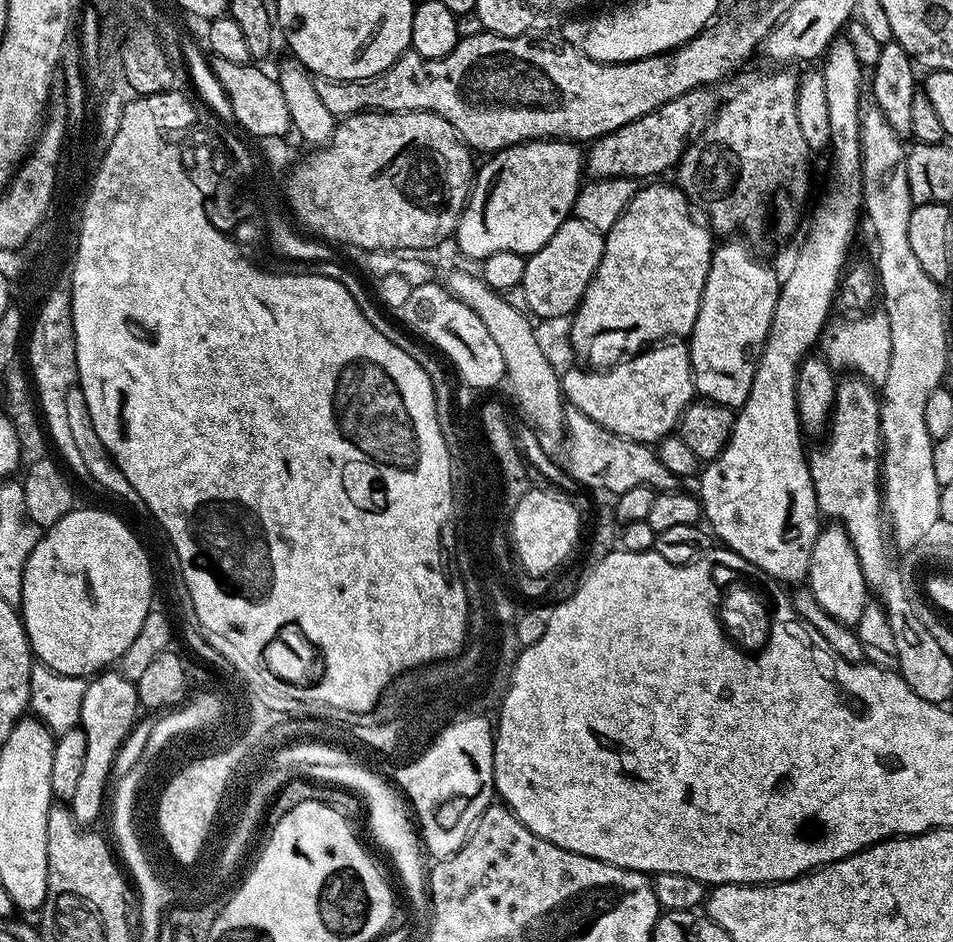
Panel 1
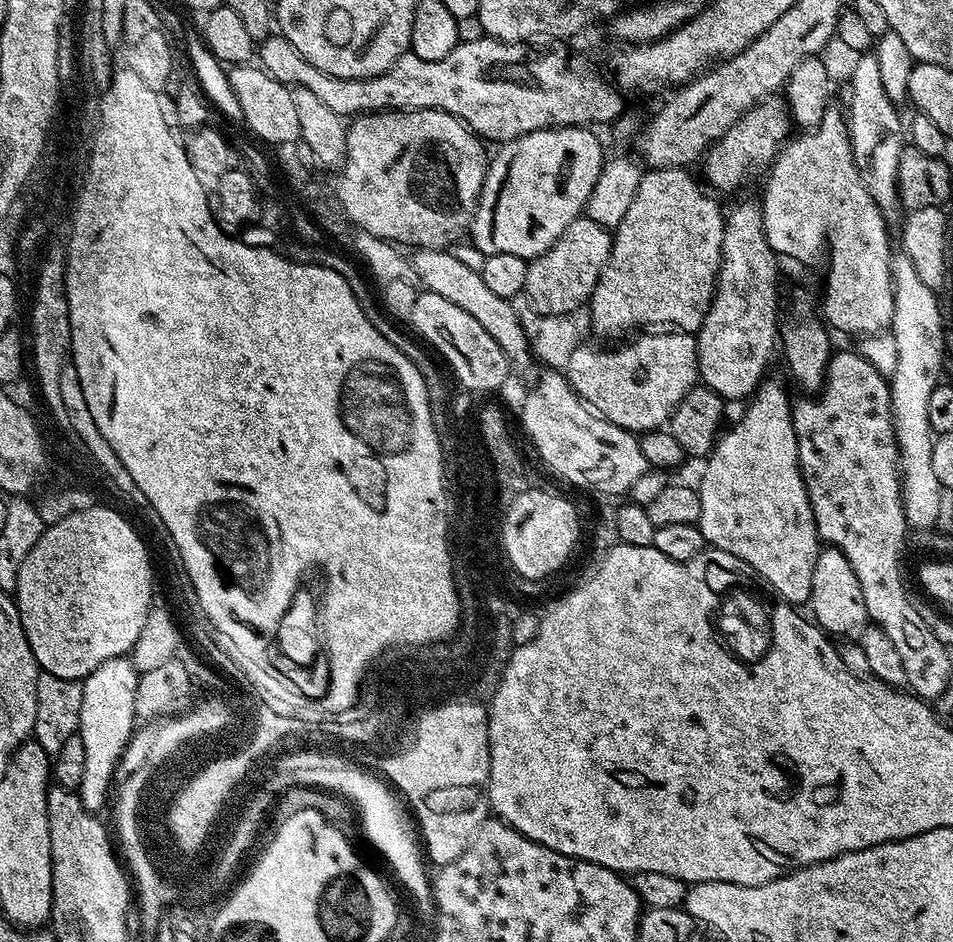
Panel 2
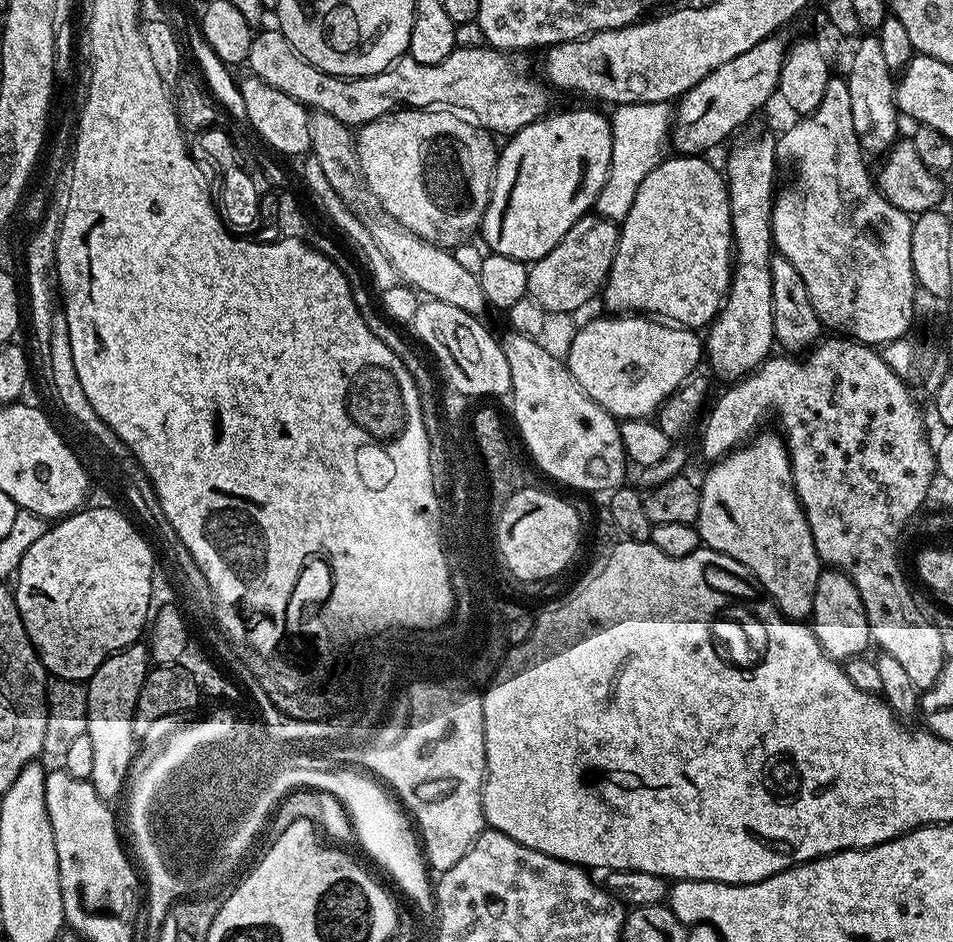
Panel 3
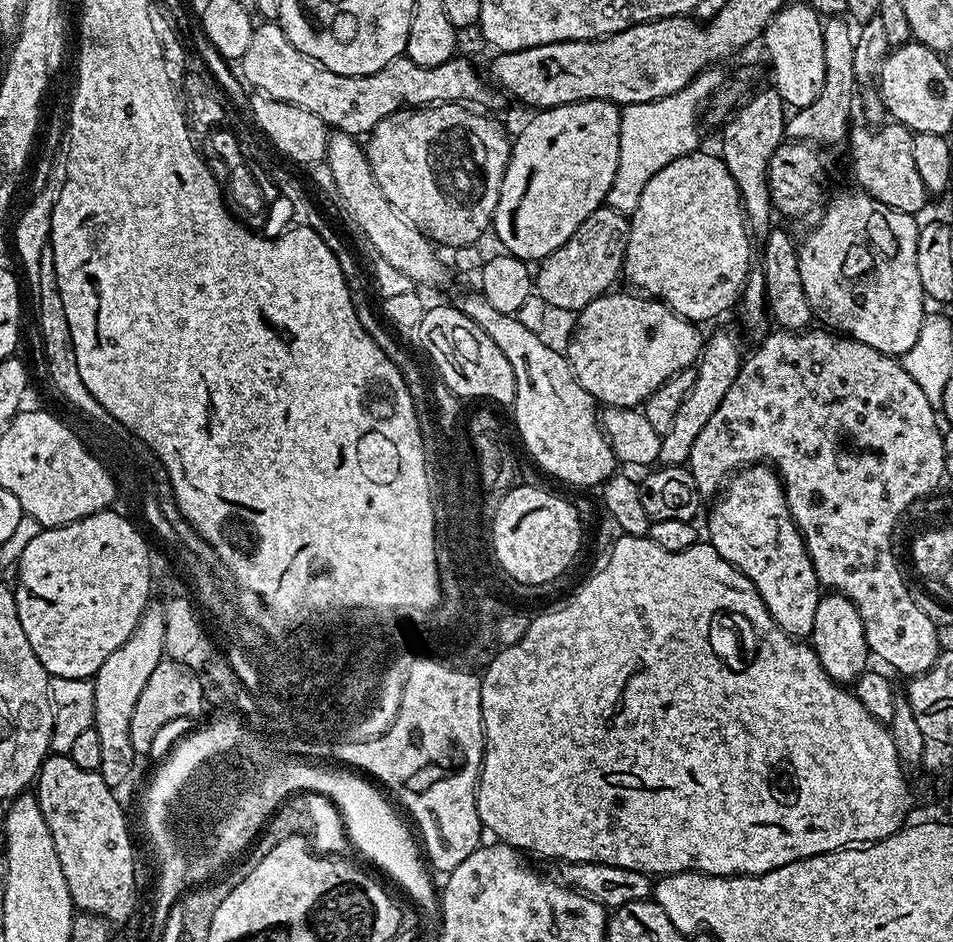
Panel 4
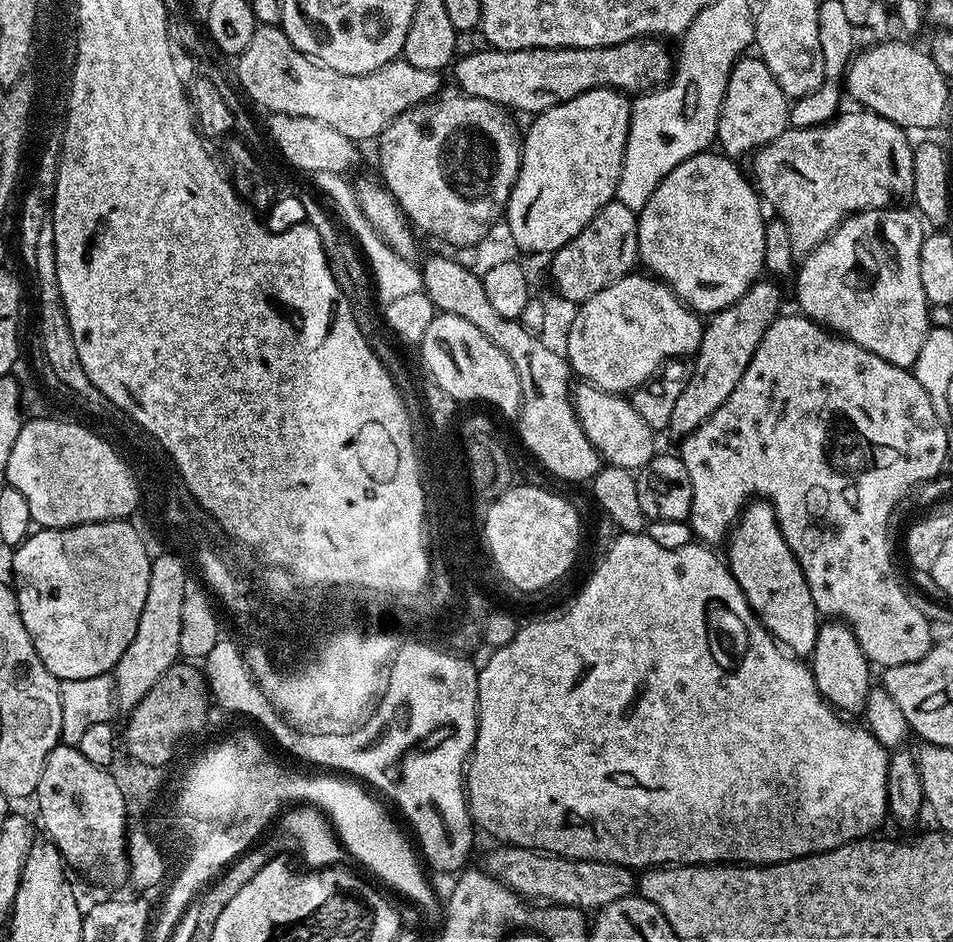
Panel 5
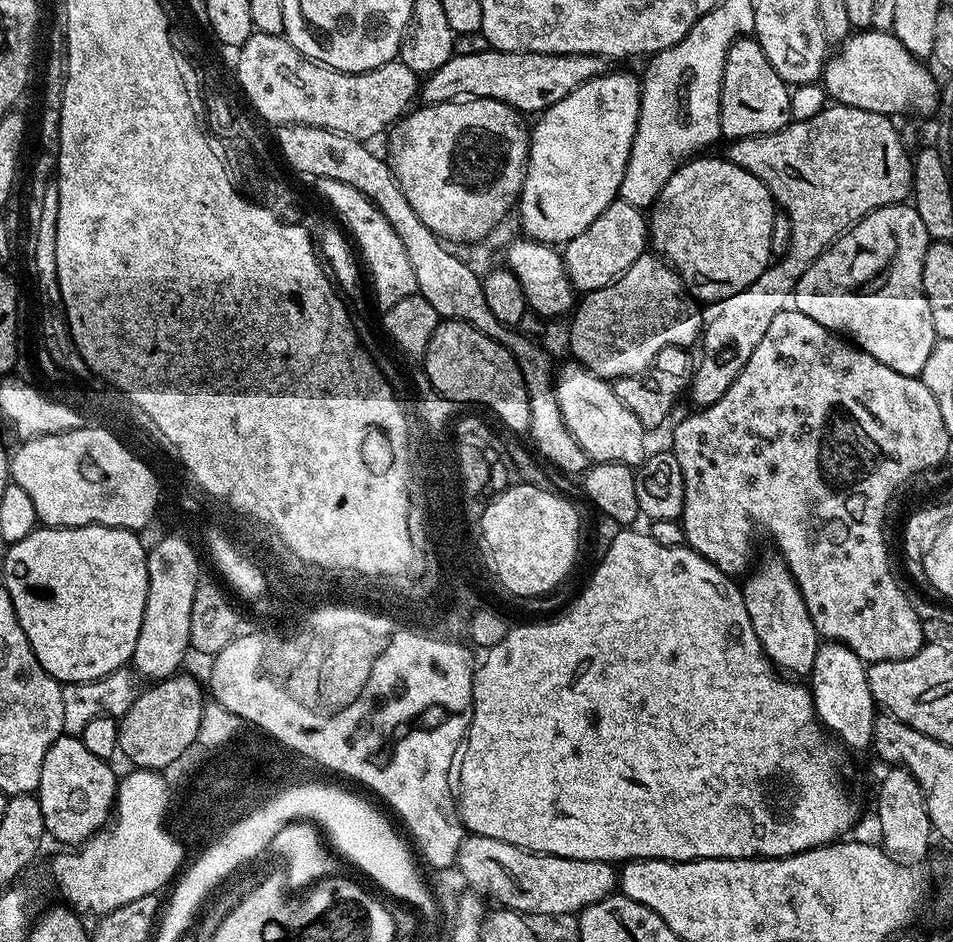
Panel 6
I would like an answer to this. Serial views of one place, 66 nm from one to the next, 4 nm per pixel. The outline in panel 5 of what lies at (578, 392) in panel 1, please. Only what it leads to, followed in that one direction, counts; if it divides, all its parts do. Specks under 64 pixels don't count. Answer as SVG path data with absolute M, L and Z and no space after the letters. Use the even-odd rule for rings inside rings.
M651 274L636 275L623 276L610 286L606 286L606 290L598 290L598 294L594 294L594 298L579 305L577 313L574 314L573 325L570 326L566 345L569 369L583 383L593 384L603 392L617 394L635 392L637 388L641 388L642 385L653 379L659 373L656 371L667 360L672 360L675 356L691 357L698 350L704 333L701 317L687 304L682 303L663 280L657 280Z

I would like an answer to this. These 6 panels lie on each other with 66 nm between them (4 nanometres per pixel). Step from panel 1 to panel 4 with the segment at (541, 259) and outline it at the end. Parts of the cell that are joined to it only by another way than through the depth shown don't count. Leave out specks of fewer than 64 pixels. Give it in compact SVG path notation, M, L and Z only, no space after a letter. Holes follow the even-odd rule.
M601 206L558 246L539 261L534 272L534 292L550 307L562 307L575 314L581 312L594 298L605 295L622 276L626 258L629 217L618 210ZM540 268L540 269L539 269ZM612 284L612 285L611 285Z

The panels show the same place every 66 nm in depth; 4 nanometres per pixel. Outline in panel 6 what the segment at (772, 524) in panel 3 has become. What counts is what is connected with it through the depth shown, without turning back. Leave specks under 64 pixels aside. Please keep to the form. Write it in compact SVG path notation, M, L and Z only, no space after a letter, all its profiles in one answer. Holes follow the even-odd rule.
M775 559L764 560L760 565L757 563L747 573L742 584L746 614L750 614L750 622L754 626L754 634L758 634L758 642L762 642L762 650L777 669L792 678L808 678L812 675L814 658L822 640L806 610L806 602L792 571L783 559Z

